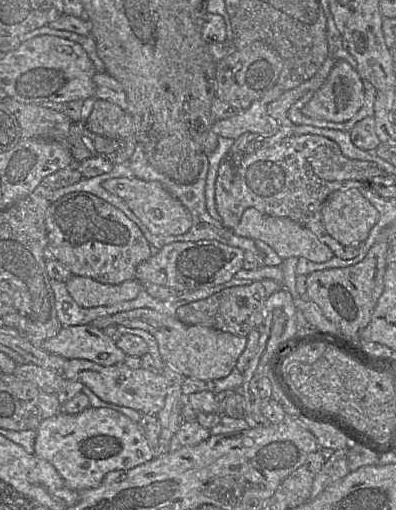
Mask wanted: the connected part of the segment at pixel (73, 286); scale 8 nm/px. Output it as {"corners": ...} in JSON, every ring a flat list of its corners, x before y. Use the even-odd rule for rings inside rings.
{"corners":[[72,274,66,282,66,287,79,306,92,308,133,300,142,290,143,285,137,279,120,284,106,284,89,277]]}

